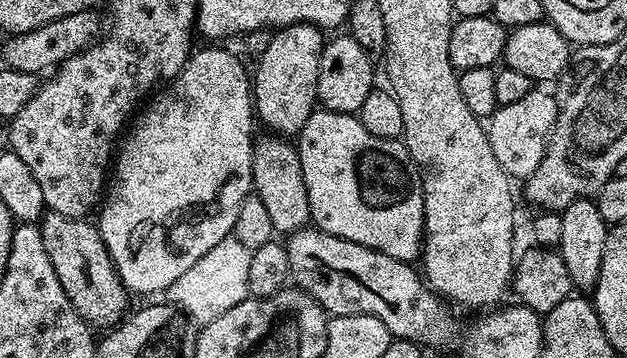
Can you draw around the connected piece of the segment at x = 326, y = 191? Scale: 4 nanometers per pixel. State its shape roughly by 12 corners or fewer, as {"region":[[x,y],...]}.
{"region":[[351,112],[298,134],[311,223],[395,260],[424,239],[400,140]]}

